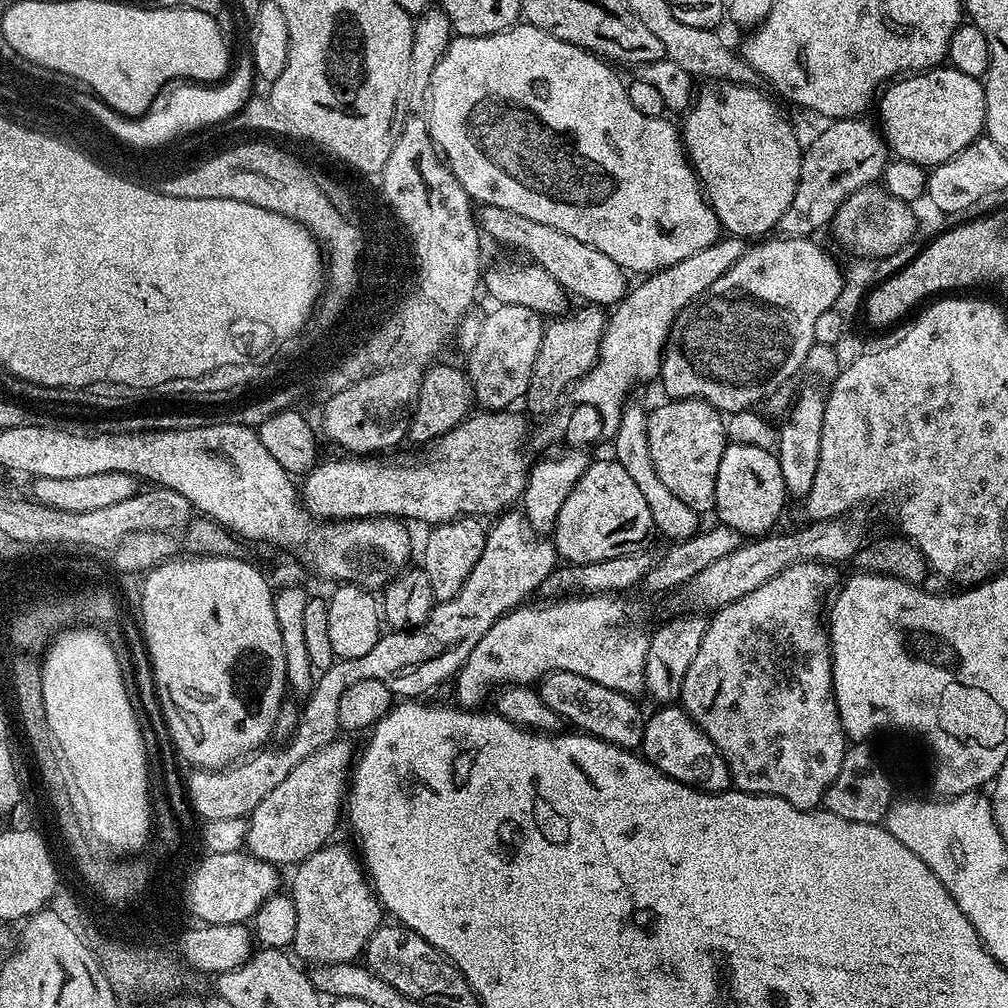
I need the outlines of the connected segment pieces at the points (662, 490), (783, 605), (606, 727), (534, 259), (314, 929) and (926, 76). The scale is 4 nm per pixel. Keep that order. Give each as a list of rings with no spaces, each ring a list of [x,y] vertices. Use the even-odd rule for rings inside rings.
[[[625,403],[616,435],[611,437],[611,455],[620,463],[622,470],[626,470],[626,474],[630,474],[630,478],[634,478],[635,484],[638,485],[638,491],[645,496],[646,506],[650,506],[650,518],[652,519],[653,529],[657,533],[661,532],[662,535],[669,536],[668,540],[672,542],[688,540],[691,536],[696,535],[701,527],[701,513],[695,512],[690,506],[686,506],[686,502],[682,502],[682,498],[675,496],[663,484],[662,478],[658,478],[658,474],[652,465],[650,450],[648,449],[648,439],[646,438],[648,412],[642,405],[632,403]]]
[[[803,560],[801,564],[782,570],[782,574],[774,574],[770,582],[762,582],[758,590],[750,590],[750,594],[730,602],[725,608],[715,609],[702,634],[698,654],[694,654],[694,662],[690,662],[690,670],[686,670],[686,678],[682,682],[678,697],[684,711],[692,717],[694,723],[705,732],[710,742],[714,742],[714,746],[722,754],[732,775],[732,784],[739,791],[751,792],[758,796],[781,796],[783,800],[790,802],[790,806],[813,810],[821,807],[824,791],[832,785],[834,778],[838,776],[838,770],[842,770],[846,751],[844,727],[840,721],[832,689],[832,650],[828,642],[826,620],[822,615],[822,609],[834,588],[832,572],[828,568],[831,567],[827,563],[818,560]]]
[[[551,672],[539,681],[538,691],[542,702],[554,710],[561,721],[568,720],[573,729],[600,740],[610,742],[619,748],[639,749],[644,733],[645,713],[640,713],[637,701],[618,690],[610,690],[606,686],[598,686],[598,682],[590,682],[590,678],[582,678],[582,674],[569,672]]]
[[[483,205],[478,212],[479,231],[485,237],[497,240],[508,248],[517,248],[525,252],[531,263],[542,266],[554,282],[564,287],[569,297],[576,296],[588,306],[615,306],[630,291],[629,277],[625,269],[602,254],[594,246],[586,246],[586,242],[578,242],[578,238],[570,238],[570,234],[562,234],[562,230],[554,230],[554,226],[542,226],[542,222],[530,222],[530,218],[522,218],[522,214],[514,214],[510,210],[502,210],[498,206]]]
[[[336,843],[325,844],[323,848],[305,858],[301,864],[295,865],[293,872],[296,873],[292,876],[290,895],[294,902],[294,910],[298,914],[298,926],[294,930],[290,948],[301,961],[309,960],[310,963],[316,964],[314,966],[355,961],[368,945],[368,939],[374,934],[374,930],[382,923],[380,901],[376,898],[361,861]]]
[[[937,66],[929,68],[927,72],[917,72],[897,78],[879,93],[878,104],[879,100],[880,120],[878,119],[878,124],[891,155],[896,160],[914,162],[928,170],[954,158],[962,150],[966,150],[966,146],[981,139],[986,128],[983,83],[977,77],[962,74],[962,70],[951,66]]]

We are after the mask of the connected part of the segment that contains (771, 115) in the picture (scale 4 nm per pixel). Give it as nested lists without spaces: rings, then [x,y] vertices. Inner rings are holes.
[[[712,82],[704,87],[708,88],[695,93],[688,111],[682,116],[682,139],[688,161],[720,220],[721,229],[741,238],[763,237],[779,225],[782,214],[786,214],[786,206],[794,202],[794,190],[798,190],[800,177],[802,140],[800,144],[791,122],[776,109],[770,97],[759,92],[759,87],[727,82]]]

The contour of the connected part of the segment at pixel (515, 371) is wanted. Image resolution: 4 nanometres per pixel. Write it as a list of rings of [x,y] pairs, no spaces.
[[[496,304],[493,312],[480,321],[478,342],[467,353],[466,375],[472,385],[475,403],[484,410],[508,410],[515,400],[523,401],[528,395],[530,374],[534,370],[534,358],[538,358],[538,346],[546,327],[540,313],[526,306]]]

